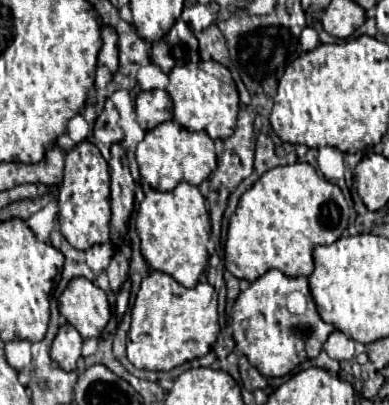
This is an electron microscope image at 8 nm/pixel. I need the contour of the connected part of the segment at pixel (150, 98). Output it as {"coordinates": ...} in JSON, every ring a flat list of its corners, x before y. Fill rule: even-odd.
{"coordinates":[[143,90,135,98,137,122,143,130,151,130,173,118,173,102,165,90]]}

